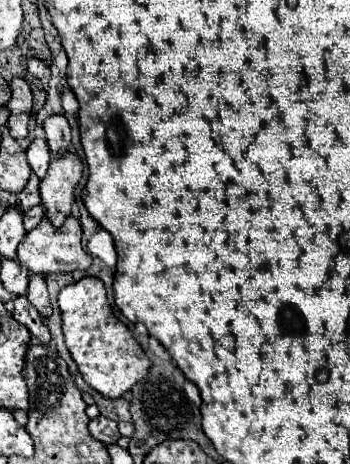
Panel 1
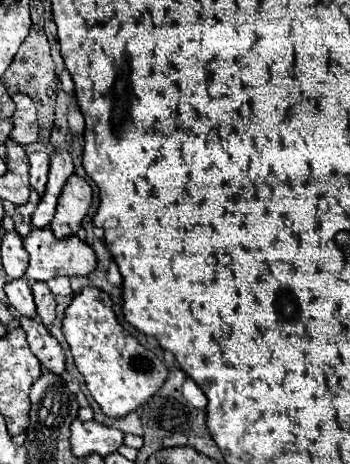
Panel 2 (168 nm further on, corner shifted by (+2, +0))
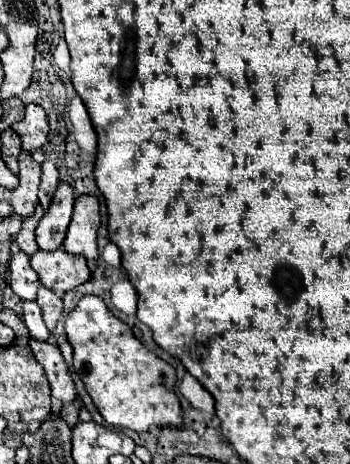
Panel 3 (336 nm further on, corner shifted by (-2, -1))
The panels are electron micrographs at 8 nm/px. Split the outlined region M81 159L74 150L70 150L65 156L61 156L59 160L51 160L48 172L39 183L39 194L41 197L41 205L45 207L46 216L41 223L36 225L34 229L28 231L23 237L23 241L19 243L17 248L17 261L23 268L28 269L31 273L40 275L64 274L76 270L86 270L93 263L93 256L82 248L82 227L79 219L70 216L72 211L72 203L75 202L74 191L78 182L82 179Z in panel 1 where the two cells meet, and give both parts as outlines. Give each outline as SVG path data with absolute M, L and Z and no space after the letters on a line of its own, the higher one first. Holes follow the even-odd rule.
M70 150L65 156L61 156L59 160L51 160L48 172L39 183L39 194L41 197L41 205L45 207L46 218L49 219L54 228L61 228L72 211L72 203L75 202L74 191L78 182L82 179L81 159L74 150Z
M68 216L61 228L54 228L44 217L41 223L28 231L17 248L17 261L31 273L40 275L64 274L86 270L93 263L93 256L82 248L82 227L79 219Z

